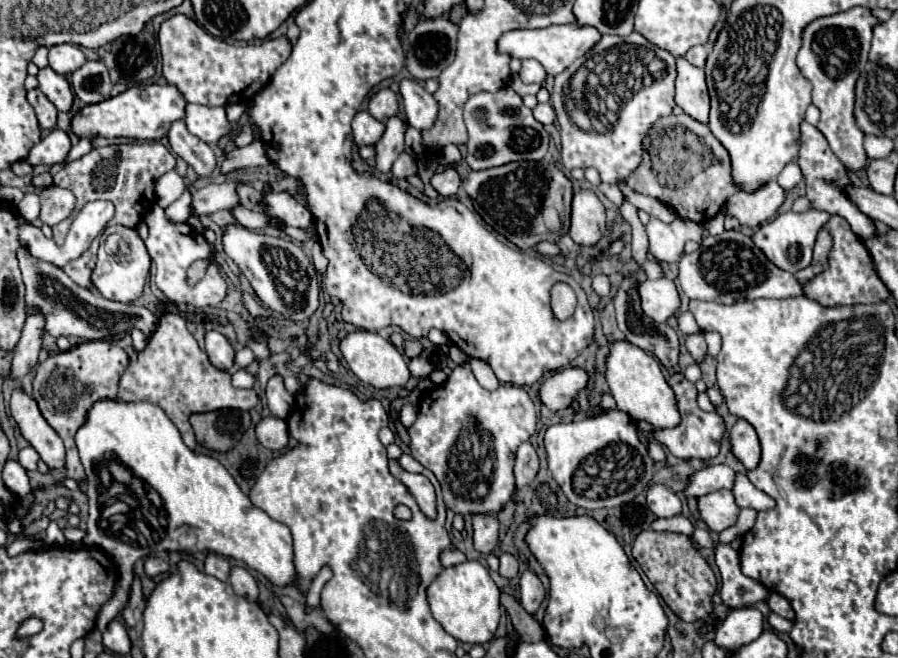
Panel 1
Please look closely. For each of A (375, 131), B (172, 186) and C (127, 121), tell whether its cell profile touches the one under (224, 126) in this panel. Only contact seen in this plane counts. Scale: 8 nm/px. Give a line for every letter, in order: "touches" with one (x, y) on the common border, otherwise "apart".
A: apart
B: apart
C: touches (185, 111)

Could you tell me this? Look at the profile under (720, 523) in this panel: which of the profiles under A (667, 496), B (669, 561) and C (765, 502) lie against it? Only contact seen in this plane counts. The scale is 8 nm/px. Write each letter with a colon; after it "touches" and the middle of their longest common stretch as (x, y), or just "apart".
A: apart
B: apart
C: touches (735, 499)

